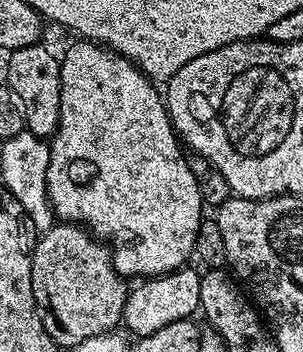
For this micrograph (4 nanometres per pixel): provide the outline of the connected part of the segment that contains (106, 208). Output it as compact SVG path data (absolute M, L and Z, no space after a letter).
M76 39L76 42L60 57L60 114L58 115L58 127L50 138L48 146L50 163L46 167L48 203L52 206L53 214L61 222L83 225L93 237L107 239L110 242L112 266L125 279L147 279L185 268L189 264L188 256L190 258L193 256L195 239L201 220L205 216L204 212L206 212L202 195L198 195L198 182L194 180L194 171L190 171L188 157L182 148L182 142L176 136L172 120L168 118L168 106L165 98L162 96L161 90L159 93L155 88L159 89L152 78L147 77L141 69L137 69L128 58L123 57L115 49L109 49L108 46L95 41Z

